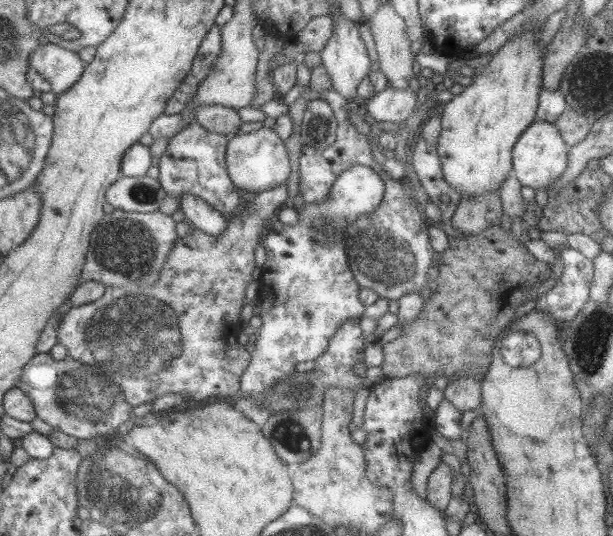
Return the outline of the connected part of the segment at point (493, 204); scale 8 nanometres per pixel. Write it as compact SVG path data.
M498 192L477 194L459 200L445 229L452 234L480 234L486 227L498 225L502 214Z

